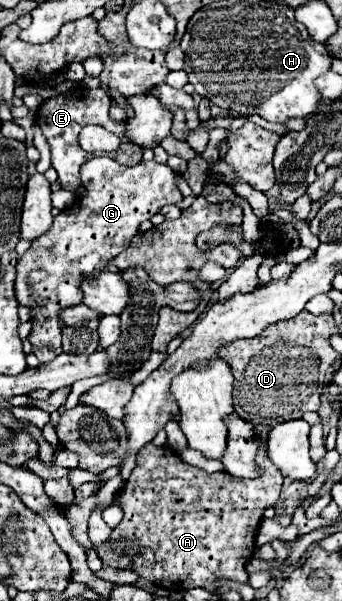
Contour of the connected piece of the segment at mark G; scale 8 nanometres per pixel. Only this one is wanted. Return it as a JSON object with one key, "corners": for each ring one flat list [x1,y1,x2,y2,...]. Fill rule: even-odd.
{"corners":[[94,157,82,165,80,177,86,187,84,197,78,197,72,207,56,215,46,237,32,241,16,265,16,299,20,305,32,307,34,329,28,341,40,363,48,363,62,353,60,329,64,323,58,315,82,303,80,283,88,277,98,277,106,263,130,245,142,221,156,215,164,205,182,201,182,193,174,185,174,171,154,161,126,167,108,157]]}

